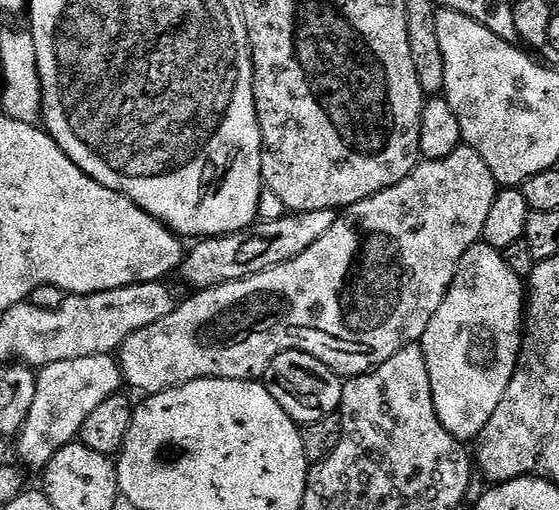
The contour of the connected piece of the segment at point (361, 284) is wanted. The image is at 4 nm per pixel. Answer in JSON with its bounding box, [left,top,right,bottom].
[116,146,500,394]

